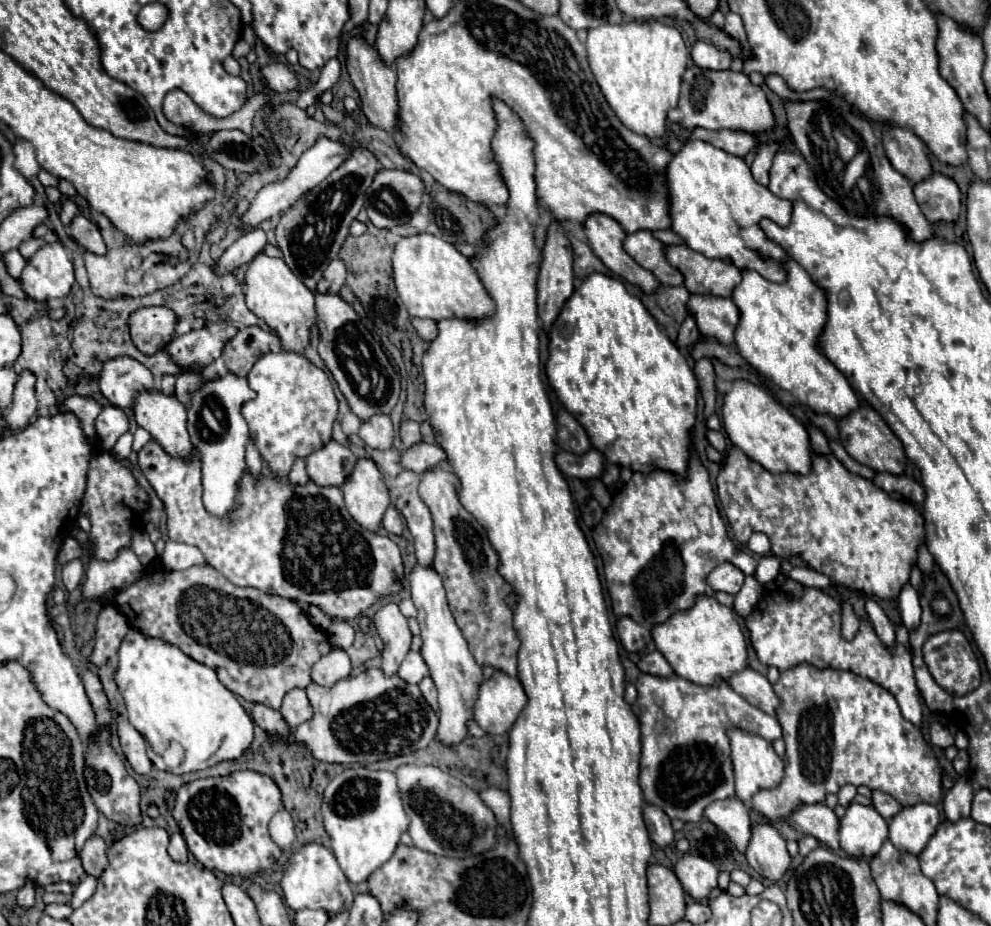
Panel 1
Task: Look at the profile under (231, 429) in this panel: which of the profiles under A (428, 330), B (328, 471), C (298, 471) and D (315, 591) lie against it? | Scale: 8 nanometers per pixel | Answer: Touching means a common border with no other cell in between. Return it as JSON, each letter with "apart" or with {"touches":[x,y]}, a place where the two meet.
{"A":"apart","B":"apart","C":"apart","D":{"touches":[202,488]}}

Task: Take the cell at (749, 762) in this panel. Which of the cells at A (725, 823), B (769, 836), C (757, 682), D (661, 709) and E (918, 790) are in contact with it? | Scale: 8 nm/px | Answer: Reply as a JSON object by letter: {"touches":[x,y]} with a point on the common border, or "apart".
{"A":{"touches":[742,800]},"B":"apart","C":"apart","D":{"touches":[729,749]},"E":{"touches":[771,787]}}

